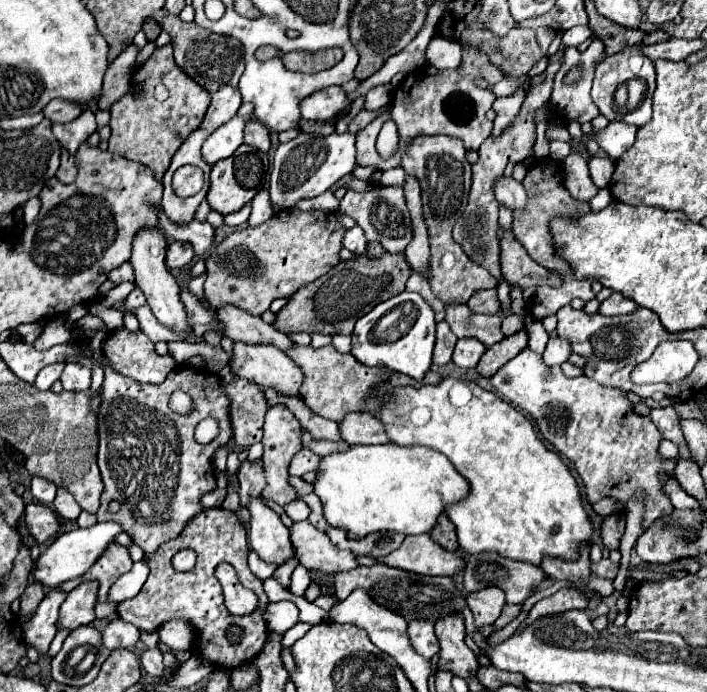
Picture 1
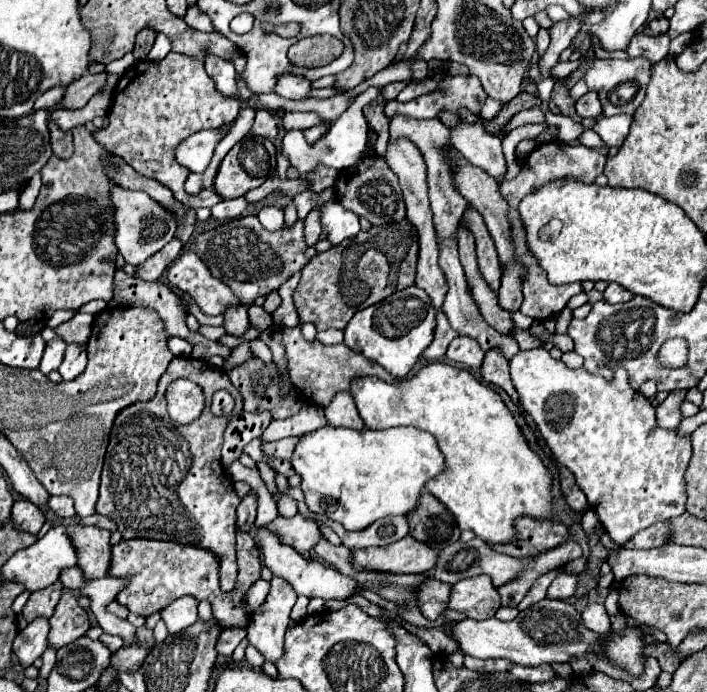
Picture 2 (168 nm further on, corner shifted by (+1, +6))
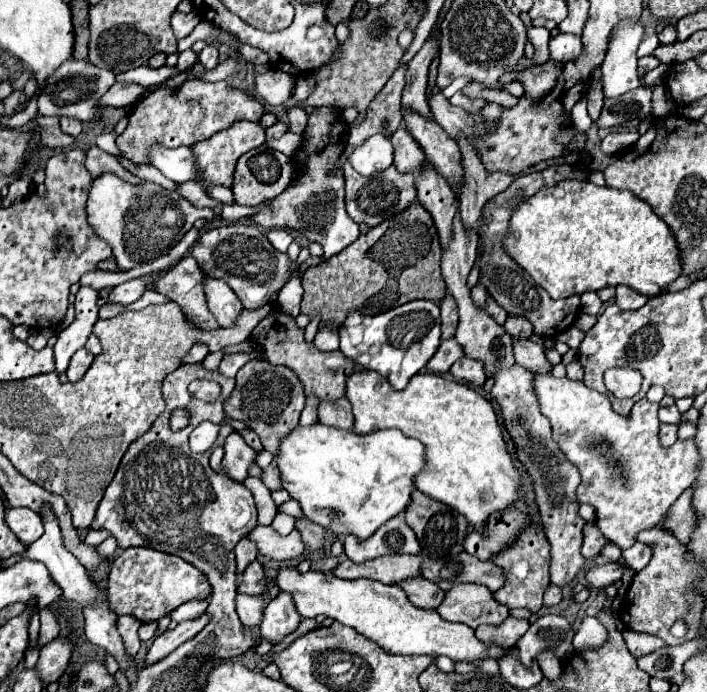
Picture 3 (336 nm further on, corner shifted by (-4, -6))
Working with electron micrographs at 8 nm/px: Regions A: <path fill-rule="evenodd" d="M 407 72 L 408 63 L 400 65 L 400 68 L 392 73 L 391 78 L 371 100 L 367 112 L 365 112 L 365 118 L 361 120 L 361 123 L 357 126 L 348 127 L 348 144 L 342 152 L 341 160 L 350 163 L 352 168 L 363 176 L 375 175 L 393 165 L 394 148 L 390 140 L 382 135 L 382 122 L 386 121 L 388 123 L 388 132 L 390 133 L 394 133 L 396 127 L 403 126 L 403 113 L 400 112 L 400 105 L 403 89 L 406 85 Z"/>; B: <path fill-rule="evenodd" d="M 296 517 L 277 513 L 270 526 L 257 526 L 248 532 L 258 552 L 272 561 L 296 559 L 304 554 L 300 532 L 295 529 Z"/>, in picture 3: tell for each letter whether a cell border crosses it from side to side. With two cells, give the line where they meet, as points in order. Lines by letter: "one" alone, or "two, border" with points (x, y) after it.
A: two, border (381, 133), (371, 134), (359, 143), (348, 143)
B: two, border (272, 525), (281, 534), (288, 533), (294, 529)

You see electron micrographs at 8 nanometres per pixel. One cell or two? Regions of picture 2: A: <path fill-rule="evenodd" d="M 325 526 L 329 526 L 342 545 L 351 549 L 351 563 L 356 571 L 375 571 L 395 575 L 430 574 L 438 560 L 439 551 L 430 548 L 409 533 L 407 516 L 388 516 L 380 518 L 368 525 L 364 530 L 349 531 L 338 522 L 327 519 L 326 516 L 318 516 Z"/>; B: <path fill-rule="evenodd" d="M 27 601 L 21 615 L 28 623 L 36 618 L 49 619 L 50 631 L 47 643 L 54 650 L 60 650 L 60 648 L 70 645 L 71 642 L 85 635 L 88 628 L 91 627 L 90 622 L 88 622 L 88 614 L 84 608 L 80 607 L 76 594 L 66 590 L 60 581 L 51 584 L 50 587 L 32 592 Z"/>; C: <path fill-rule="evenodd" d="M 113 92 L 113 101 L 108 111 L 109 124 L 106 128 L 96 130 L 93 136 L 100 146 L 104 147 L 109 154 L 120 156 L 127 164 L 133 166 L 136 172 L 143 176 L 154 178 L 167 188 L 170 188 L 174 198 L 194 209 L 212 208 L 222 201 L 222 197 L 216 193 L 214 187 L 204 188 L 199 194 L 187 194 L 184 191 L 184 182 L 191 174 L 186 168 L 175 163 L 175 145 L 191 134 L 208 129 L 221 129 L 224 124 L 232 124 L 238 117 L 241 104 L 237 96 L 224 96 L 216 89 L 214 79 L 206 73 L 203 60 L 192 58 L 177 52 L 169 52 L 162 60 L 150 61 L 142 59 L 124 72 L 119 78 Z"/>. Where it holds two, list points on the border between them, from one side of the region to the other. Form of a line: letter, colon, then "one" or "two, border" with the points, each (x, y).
A: two, border (409, 533), (389, 544), (351, 549)
B: two, border (65, 589), (60, 594), (54, 610), (48, 618)
C: one

